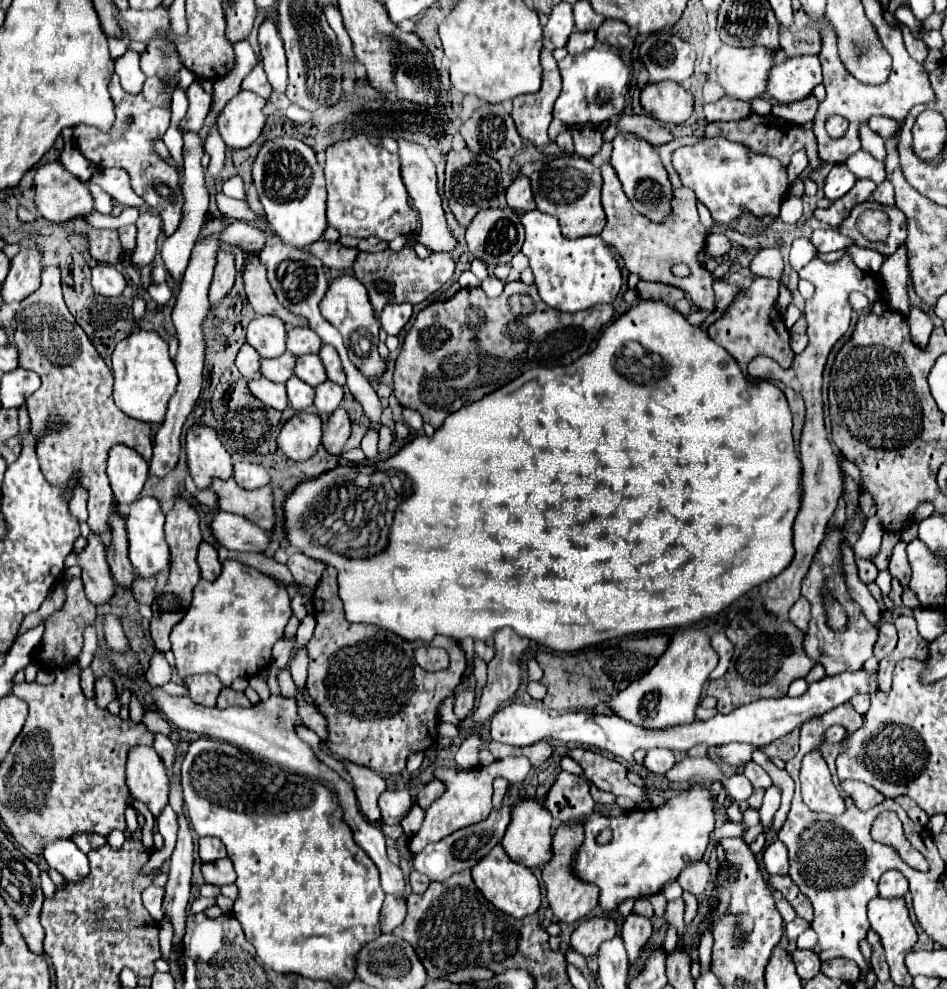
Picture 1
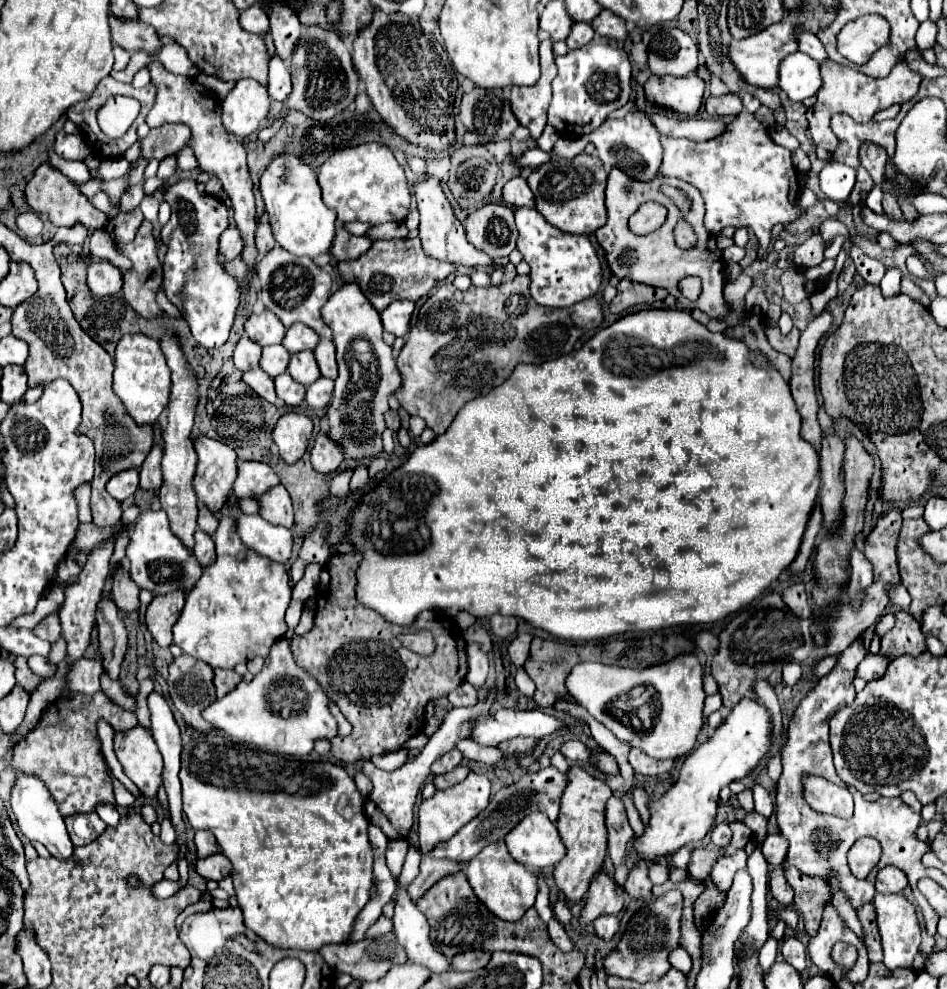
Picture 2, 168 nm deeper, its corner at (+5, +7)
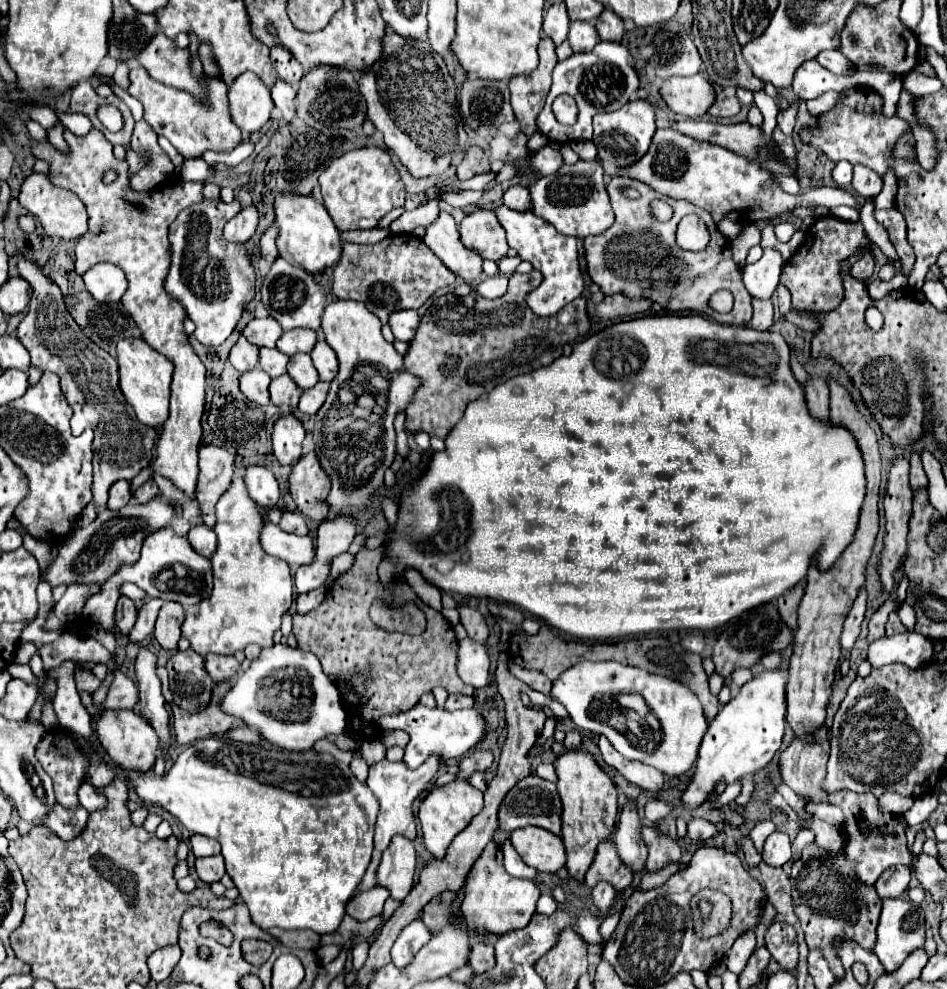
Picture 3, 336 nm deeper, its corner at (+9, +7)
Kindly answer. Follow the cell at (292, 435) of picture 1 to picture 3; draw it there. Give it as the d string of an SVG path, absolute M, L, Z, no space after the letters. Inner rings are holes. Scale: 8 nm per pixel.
M281 416L273 428L273 454L281 464L295 464L301 458L305 438L303 424L293 416Z

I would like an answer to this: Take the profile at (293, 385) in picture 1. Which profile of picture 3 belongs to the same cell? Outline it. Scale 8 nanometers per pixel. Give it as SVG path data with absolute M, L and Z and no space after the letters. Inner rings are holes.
M283 374L283 376L271 380L269 392L271 392L271 402L275 406L285 406L285 408L291 406L291 408L295 408L303 390L289 378L289 374Z

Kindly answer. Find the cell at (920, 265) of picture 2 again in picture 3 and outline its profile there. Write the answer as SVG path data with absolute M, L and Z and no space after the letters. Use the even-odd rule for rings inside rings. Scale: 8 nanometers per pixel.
M889 167L883 176L883 187L880 193L875 197L875 208L884 208L886 204L895 203L895 194L897 192L897 180Z

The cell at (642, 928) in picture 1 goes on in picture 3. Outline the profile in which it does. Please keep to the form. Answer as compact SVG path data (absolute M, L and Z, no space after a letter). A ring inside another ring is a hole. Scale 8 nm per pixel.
M635 802L625 804L621 816L619 816L619 826L615 832L615 846L621 862L633 872L639 874L645 870L647 862L647 848L641 840L641 818L637 814Z

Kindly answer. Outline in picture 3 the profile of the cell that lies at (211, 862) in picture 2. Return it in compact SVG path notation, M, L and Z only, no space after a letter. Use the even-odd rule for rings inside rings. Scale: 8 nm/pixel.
M217 854L217 856L207 856L207 858L197 858L197 860L195 860L195 870L197 870L199 880L203 880L205 884L217 882L217 880L221 880L223 874L225 874L223 856Z

